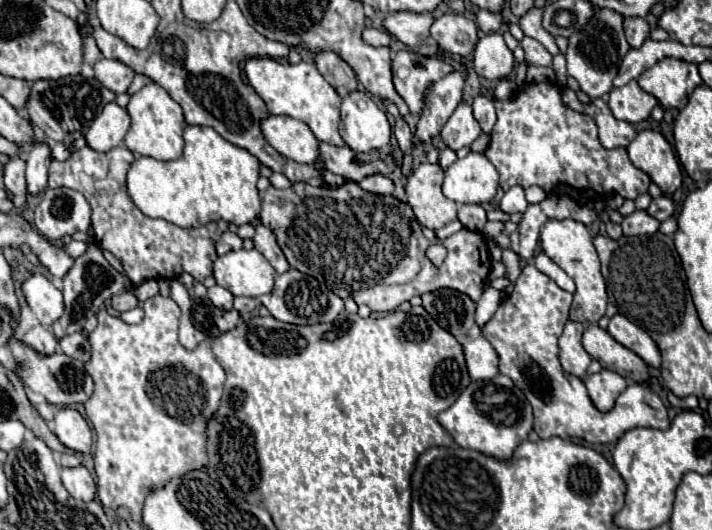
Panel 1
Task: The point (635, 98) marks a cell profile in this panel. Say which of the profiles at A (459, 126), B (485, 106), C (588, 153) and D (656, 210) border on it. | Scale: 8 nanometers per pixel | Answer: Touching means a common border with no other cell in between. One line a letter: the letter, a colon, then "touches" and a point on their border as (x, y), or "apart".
A: apart
B: apart
C: apart
D: apart

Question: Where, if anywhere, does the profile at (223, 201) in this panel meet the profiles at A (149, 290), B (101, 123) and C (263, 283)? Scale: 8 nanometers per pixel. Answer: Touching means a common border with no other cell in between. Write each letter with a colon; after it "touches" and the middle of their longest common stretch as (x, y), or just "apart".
A: apart
B: apart
C: apart

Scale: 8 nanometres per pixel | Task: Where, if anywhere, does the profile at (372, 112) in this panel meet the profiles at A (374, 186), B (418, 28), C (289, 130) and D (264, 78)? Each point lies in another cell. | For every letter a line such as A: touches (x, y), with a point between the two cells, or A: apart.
A: apart
B: apart
C: apart
D: touches (338, 124)

